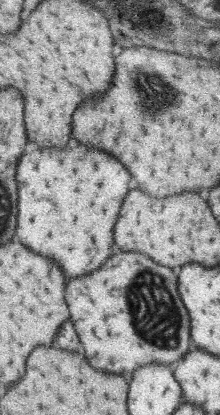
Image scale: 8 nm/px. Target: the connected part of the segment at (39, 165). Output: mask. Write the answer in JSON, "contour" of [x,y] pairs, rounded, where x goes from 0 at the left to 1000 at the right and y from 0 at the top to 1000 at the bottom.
{"contour":[[[341,333],[295,361],[186,361],[132,342],[77,400],[77,573],[150,607],[259,631],[305,670],[423,655],[514,612],[514,540],[586,463],[586,439],[595,424],[559,395],[450,361],[368,352]]]}

